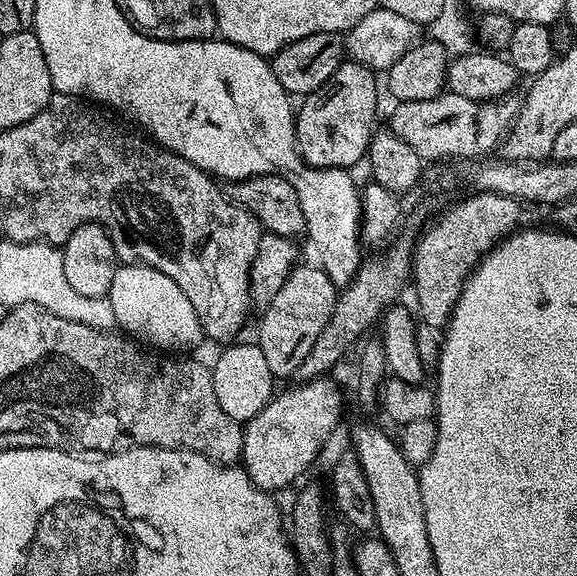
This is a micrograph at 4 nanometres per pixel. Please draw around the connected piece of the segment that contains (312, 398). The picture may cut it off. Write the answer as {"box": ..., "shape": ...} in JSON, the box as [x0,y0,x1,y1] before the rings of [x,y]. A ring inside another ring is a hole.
{"box":[242,377,343,493],"shape":[[[331,377],[308,379],[295,386],[299,387],[280,390],[243,427],[242,466],[253,485],[268,493],[289,486],[318,457],[343,415],[343,395]]]}

